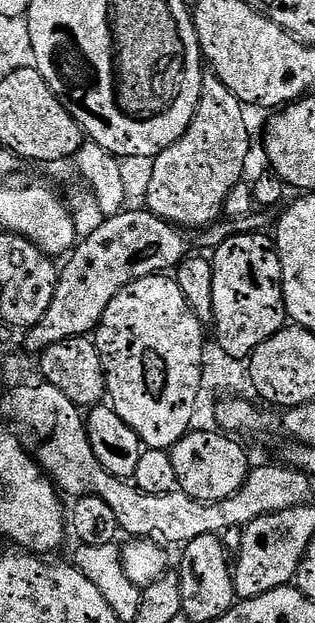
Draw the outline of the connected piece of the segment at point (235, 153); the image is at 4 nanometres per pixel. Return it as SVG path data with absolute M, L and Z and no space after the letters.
M214 73L203 78L201 96L189 130L171 147L154 157L145 198L146 209L176 227L198 230L216 223L233 186L242 183L251 150L245 106Z

